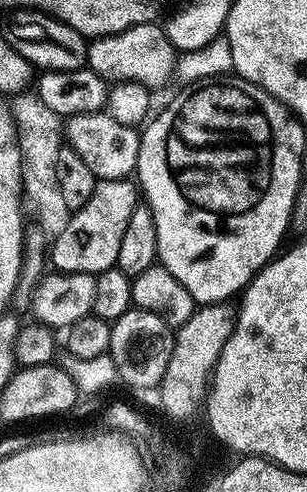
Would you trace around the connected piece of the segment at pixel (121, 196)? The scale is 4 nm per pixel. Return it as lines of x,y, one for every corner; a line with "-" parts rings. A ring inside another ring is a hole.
98,180
91,199
83,207
72,210
69,222
51,246
51,265
62,273
92,273
94,275
116,266
119,243
127,232
131,211
139,204
139,189
132,180

